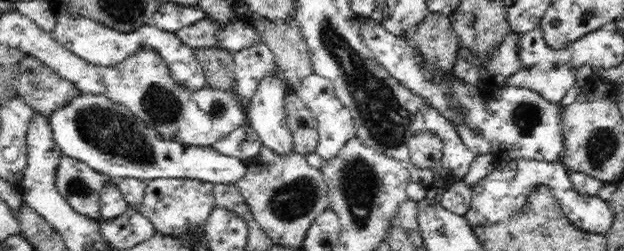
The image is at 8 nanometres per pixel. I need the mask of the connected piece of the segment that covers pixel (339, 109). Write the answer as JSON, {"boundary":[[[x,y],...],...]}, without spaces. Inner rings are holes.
{"boundary":[[[314,73],[307,76],[304,78],[300,89],[295,93],[306,104],[306,107],[314,113],[316,121],[318,121],[318,146],[316,146],[316,153],[323,160],[333,158],[341,147],[356,137],[357,130],[352,115],[340,103],[340,100],[334,93],[330,80],[326,77],[318,76]]]}

